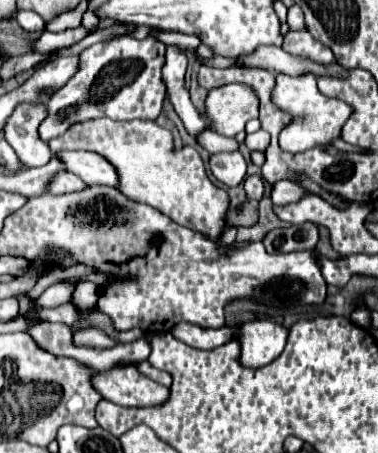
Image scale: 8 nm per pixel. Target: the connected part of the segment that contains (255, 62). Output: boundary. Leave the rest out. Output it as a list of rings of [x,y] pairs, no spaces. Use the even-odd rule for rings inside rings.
[[[261,46],[261,50],[257,50],[257,54],[245,56],[239,60],[239,66],[261,66],[263,70],[269,72],[277,72],[277,74],[305,74],[305,72],[313,72],[315,76],[321,74],[345,74],[345,68],[341,68],[339,64],[331,64],[331,66],[321,66],[315,64],[311,60],[305,58],[297,58],[291,56],[287,52],[283,52],[277,46]]]

